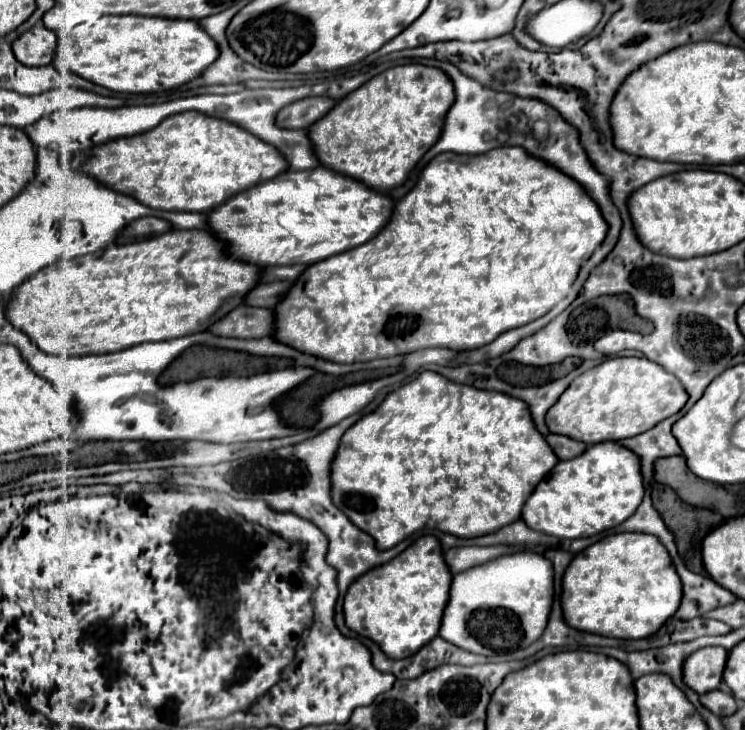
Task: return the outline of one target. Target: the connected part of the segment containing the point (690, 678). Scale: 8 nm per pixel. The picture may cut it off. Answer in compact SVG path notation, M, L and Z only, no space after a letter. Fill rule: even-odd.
M706 647L690 653L684 661L684 681L696 693L712 691L722 681L722 671L726 665L728 651L718 647Z

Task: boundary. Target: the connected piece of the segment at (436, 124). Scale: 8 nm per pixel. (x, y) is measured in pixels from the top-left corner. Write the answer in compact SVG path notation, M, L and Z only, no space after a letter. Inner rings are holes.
M416 63L402 65L372 77L362 87L342 97L334 105L334 109L330 109L330 113L320 117L316 125L310 125L306 131L318 161L322 161L320 165L344 173L348 177L356 177L356 181L362 181L366 187L374 191L388 193L390 189L400 187L406 181L408 173L416 167L422 155L438 141L444 125L444 115L448 113L452 103L454 103L454 85L446 77L446 73Z

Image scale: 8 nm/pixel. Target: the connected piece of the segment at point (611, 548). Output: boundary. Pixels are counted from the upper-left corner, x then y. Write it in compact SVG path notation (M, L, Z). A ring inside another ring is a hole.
M646 533L606 535L594 545L576 553L570 565L566 567L560 595L562 615L564 621L578 631L588 631L616 639L644 639L656 633L666 623L666 619L674 615L674 609L678 609L678 601L682 599L680 585L682 583L678 581L678 575L670 565L666 547L656 537L650 537Z

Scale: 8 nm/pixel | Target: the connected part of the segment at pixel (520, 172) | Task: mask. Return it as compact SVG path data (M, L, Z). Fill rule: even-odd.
M502 147L492 149L490 153L482 155L456 155L456 153L442 153L436 155L418 177L418 183L394 205L394 213L390 221L382 227L382 231L366 241L366 245L358 245L358 249L348 249L346 253L338 253L334 257L322 259L312 263L304 269L304 273L294 281L288 289L284 299L278 301L274 307L274 323L276 329L272 333L274 339L280 343L294 347L302 353L334 361L334 363L358 363L358 361L374 361L382 357L406 355L418 349L428 347L446 347L452 351L466 351L478 349L482 345L492 343L500 333L526 325L544 313L548 313L562 297L566 297L574 277L578 275L580 265L594 253L594 249L606 237L606 221L602 221L602 213L598 213L598 205L570 181L564 173L550 169L550 165L542 165L542 161L534 161L516 147Z

